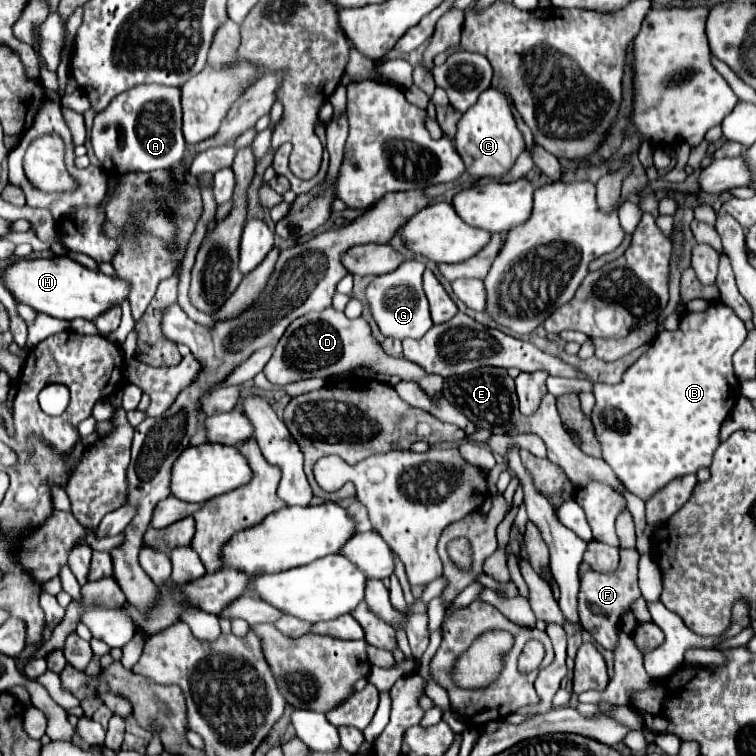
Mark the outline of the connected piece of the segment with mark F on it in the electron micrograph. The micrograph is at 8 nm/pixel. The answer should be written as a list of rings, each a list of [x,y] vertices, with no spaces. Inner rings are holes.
[[[620,550],[620,564],[614,572],[586,572],[580,580],[580,596],[578,596],[578,612],[580,612],[580,624],[582,628],[592,636],[592,640],[606,648],[616,650],[618,646],[618,630],[620,630],[620,618],[626,610],[632,608],[632,604],[640,598],[638,588],[638,552],[636,550]]]

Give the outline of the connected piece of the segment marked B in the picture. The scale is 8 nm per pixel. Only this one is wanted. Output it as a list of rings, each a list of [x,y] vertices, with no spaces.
[[[714,302],[706,312],[686,312],[678,332],[662,332],[650,350],[626,370],[620,384],[594,384],[596,406],[590,420],[602,446],[602,458],[632,494],[650,500],[674,478],[696,474],[700,468],[712,464],[714,450],[720,446],[722,422],[740,398],[740,382],[734,376],[732,354],[744,344],[746,336],[748,330],[744,322],[726,304]]]

